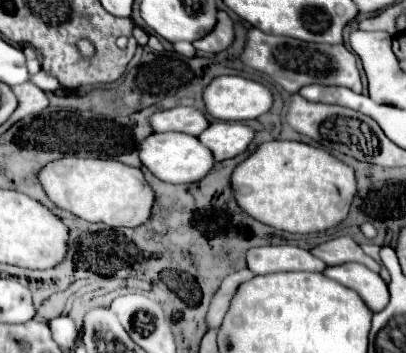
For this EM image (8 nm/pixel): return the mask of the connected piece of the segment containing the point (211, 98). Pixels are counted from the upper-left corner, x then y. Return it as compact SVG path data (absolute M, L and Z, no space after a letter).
M230 75L216 77L204 89L204 103L212 119L248 121L268 113L274 97L266 85L254 79Z

